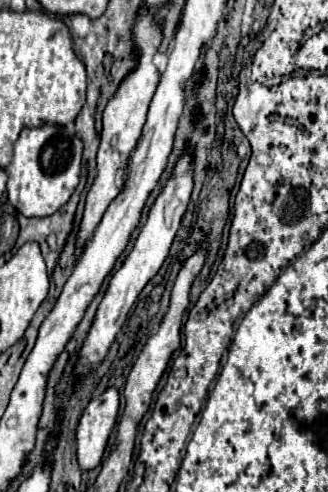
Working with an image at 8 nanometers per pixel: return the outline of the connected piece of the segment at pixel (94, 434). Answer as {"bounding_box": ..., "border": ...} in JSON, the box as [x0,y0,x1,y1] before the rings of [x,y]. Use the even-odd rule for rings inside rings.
{"bounding_box":[76,387,120,469],"border":[[[116,387],[106,389],[84,409],[76,433],[78,463],[82,469],[94,469],[96,465],[100,465],[108,437],[116,425],[118,409],[120,393]]]}

